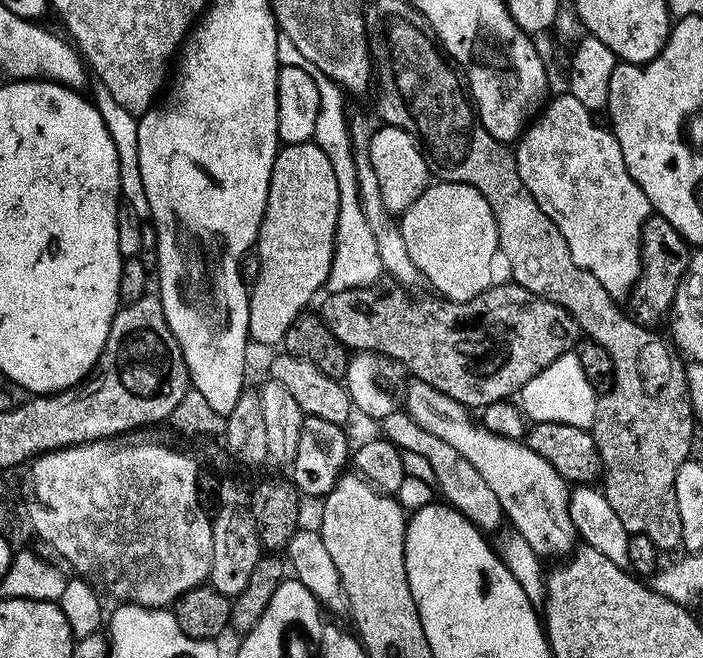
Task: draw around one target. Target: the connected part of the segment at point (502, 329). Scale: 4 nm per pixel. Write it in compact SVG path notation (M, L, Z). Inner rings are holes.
M377 282L375 284L366 285L364 288L356 288L350 290L342 290L341 293L328 292L325 300L319 301L320 312L319 319L325 328L330 330L330 334L334 334L334 338L338 338L338 342L349 350L355 350L357 353L369 352L379 354L386 358L389 356L392 360L397 360L404 368L409 368L415 379L422 380L434 386L436 390L442 394L446 394L450 398L454 398L459 404L464 405L469 410L483 410L490 406L491 403L507 401L509 398L519 394L523 387L540 371L546 370L551 363L555 362L560 356L568 356L575 349L576 345L582 339L582 333L578 322L574 322L574 318L566 310L562 310L562 306L558 306L554 302L550 302L546 298L542 298L538 294L530 294L530 290L526 290L521 284L515 282L507 282L508 284L496 284L493 288L481 291L472 300L463 302L458 300L446 300L443 298L435 298L436 300L416 300L412 301L407 296L405 289L395 282Z

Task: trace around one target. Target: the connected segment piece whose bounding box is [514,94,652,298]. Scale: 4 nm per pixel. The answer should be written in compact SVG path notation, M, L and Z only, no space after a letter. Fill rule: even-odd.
M553 95L515 141L518 174L546 218L562 230L562 238L566 238L574 262L578 262L582 270L590 270L613 298L627 297L640 277L640 235L652 212L652 203L642 194L638 182L630 178L630 170L626 170L622 158L622 146L618 146L615 134L608 128L594 126L591 112L578 102L578 98L563 95Z

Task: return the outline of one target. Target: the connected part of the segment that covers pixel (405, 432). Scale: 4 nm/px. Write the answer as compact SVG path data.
M395 410L389 413L387 417L379 421L378 426L384 431L381 432L383 439L390 441L401 450L408 449L422 454L430 462L436 480L434 484L439 495L441 492L445 496L441 497L451 507L457 508L471 524L481 530L498 527L500 520L502 524L498 498L494 498L490 486L486 486L486 482L482 482L478 470L474 470L474 466L470 466L470 462L466 462L466 458L462 458L462 454L458 454L458 450L454 450L454 446L450 446L450 442L442 442L442 438L434 438L434 434L430 434L430 430L424 430L422 426L418 426L418 422L414 422L414 418L407 410Z

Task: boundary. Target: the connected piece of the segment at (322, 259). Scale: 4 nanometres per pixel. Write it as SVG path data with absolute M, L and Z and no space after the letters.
M313 142L284 144L274 158L266 210L254 245L255 255L260 255L260 269L256 272L256 281L251 281L250 284L248 335L255 343L257 340L260 344L279 345L286 330L307 309L304 307L312 299L317 299L316 291L321 291L325 287L330 274L332 252L335 250L335 223L338 222L338 210L338 179L335 178L334 169L326 154Z

